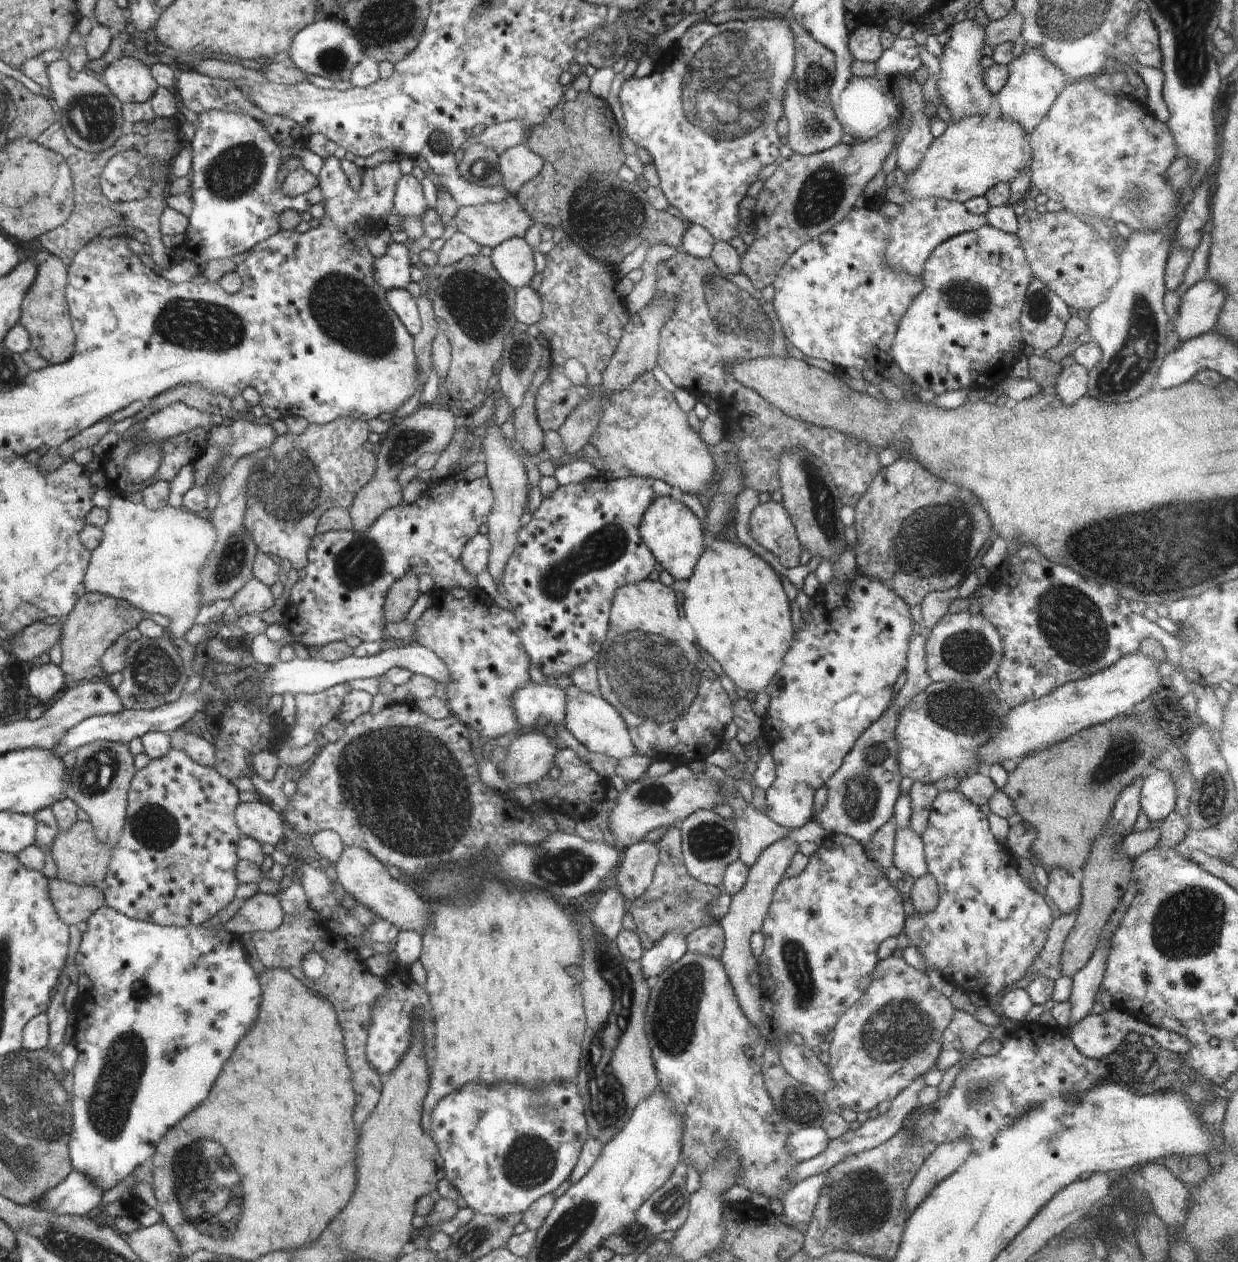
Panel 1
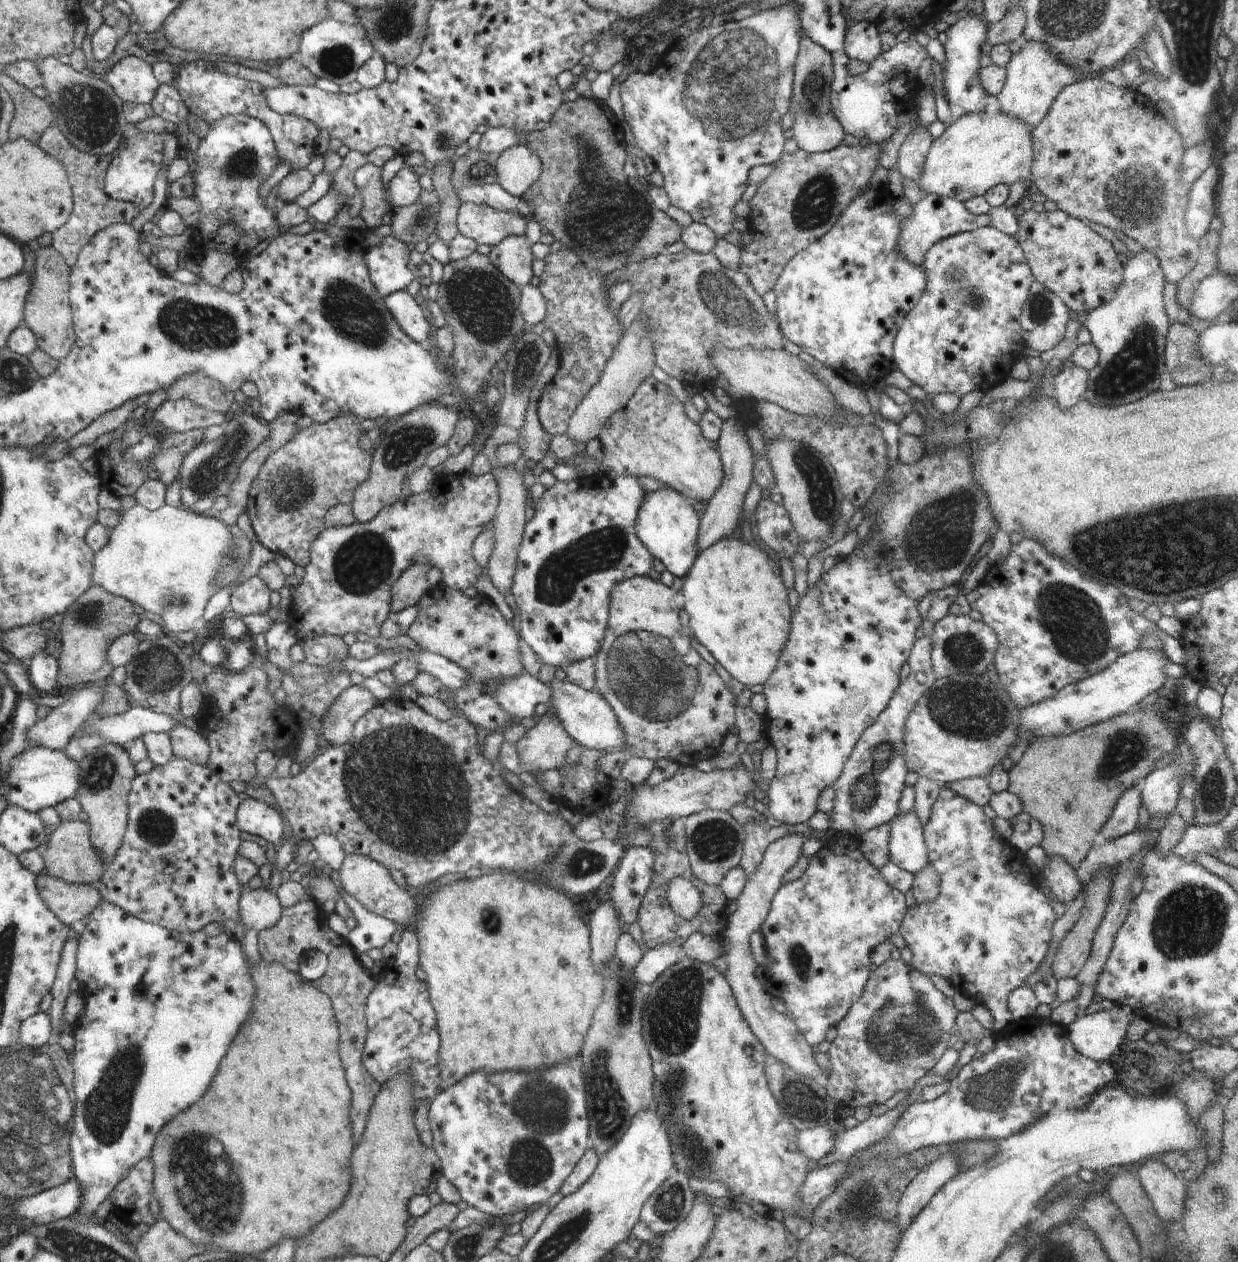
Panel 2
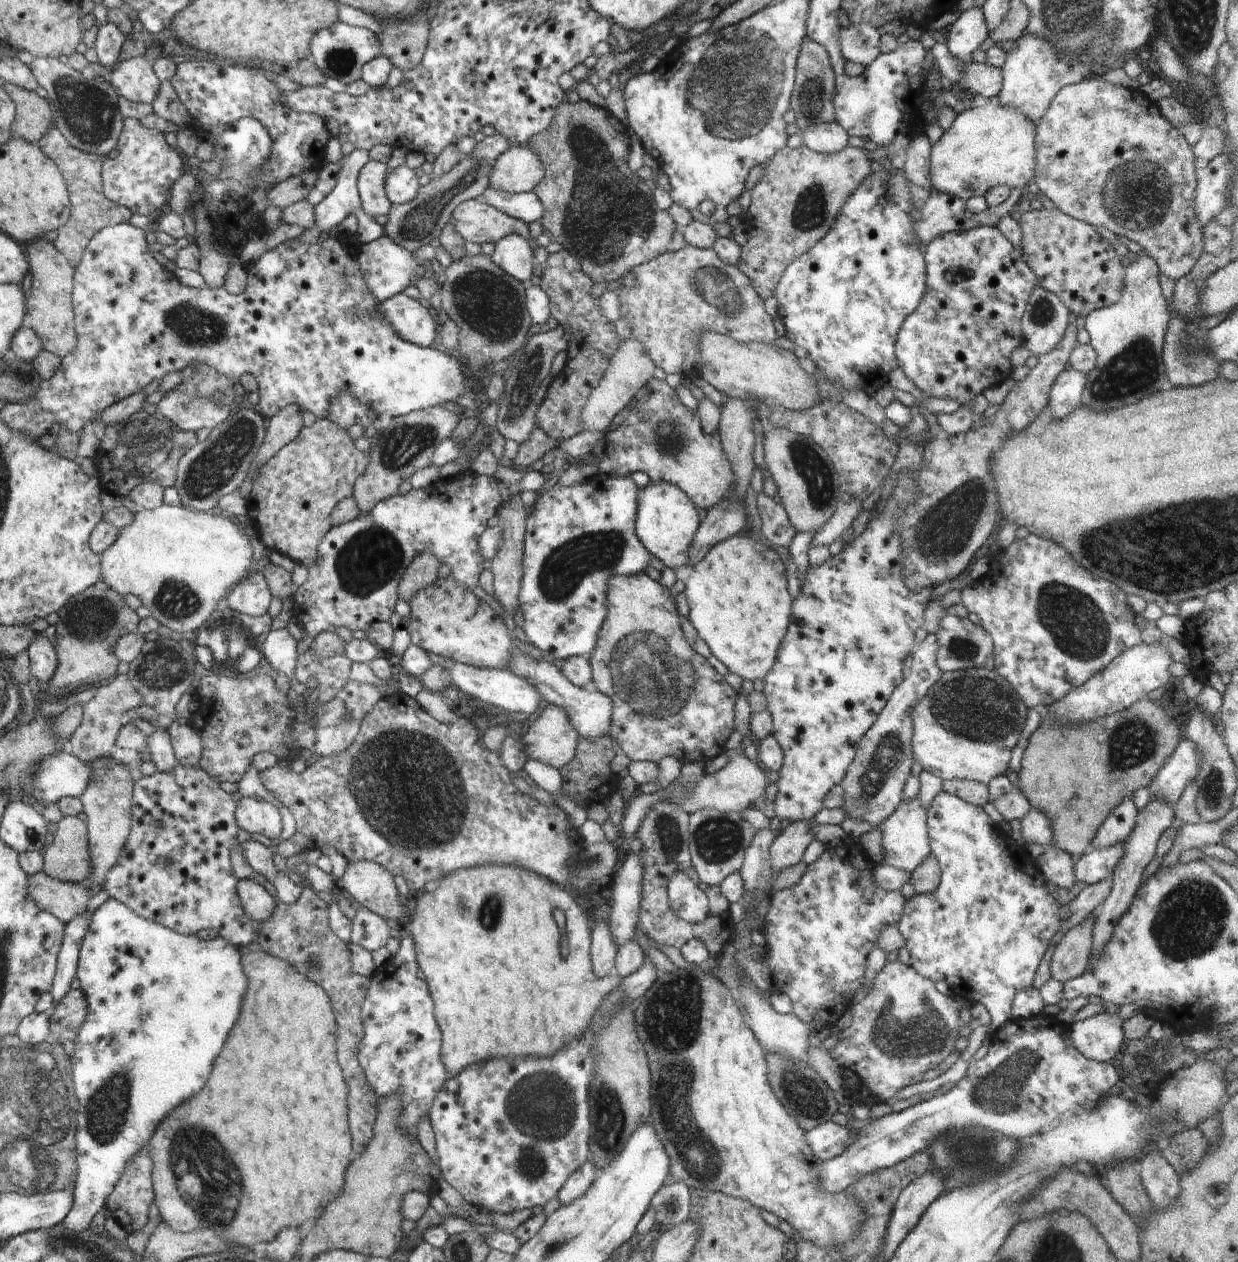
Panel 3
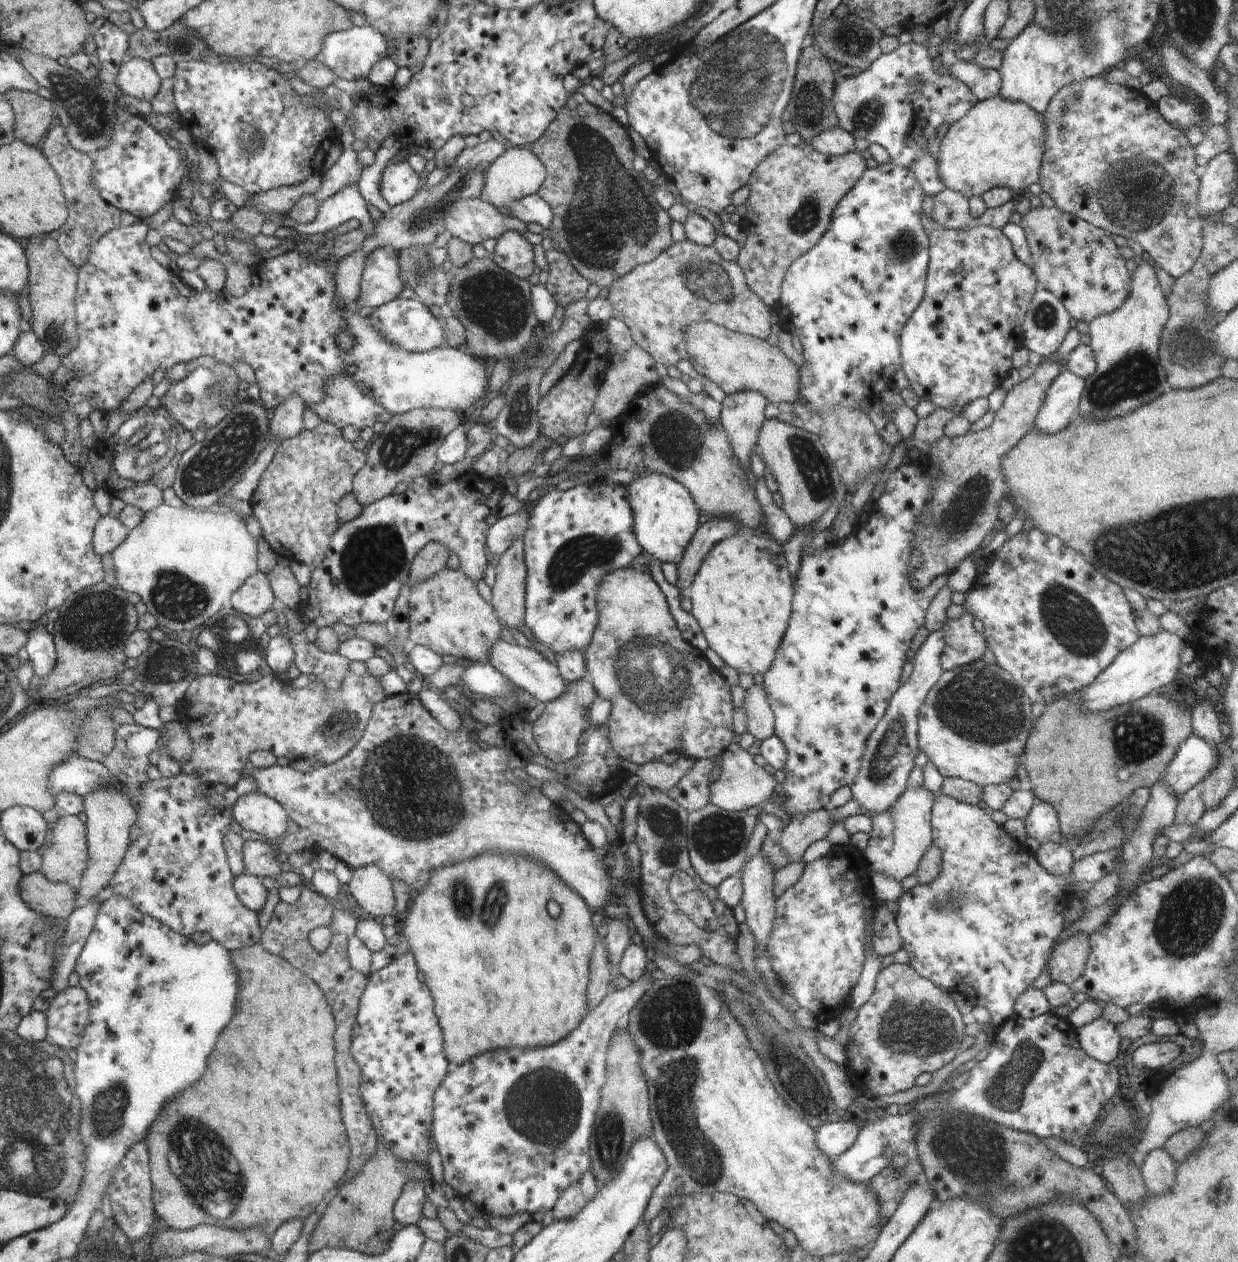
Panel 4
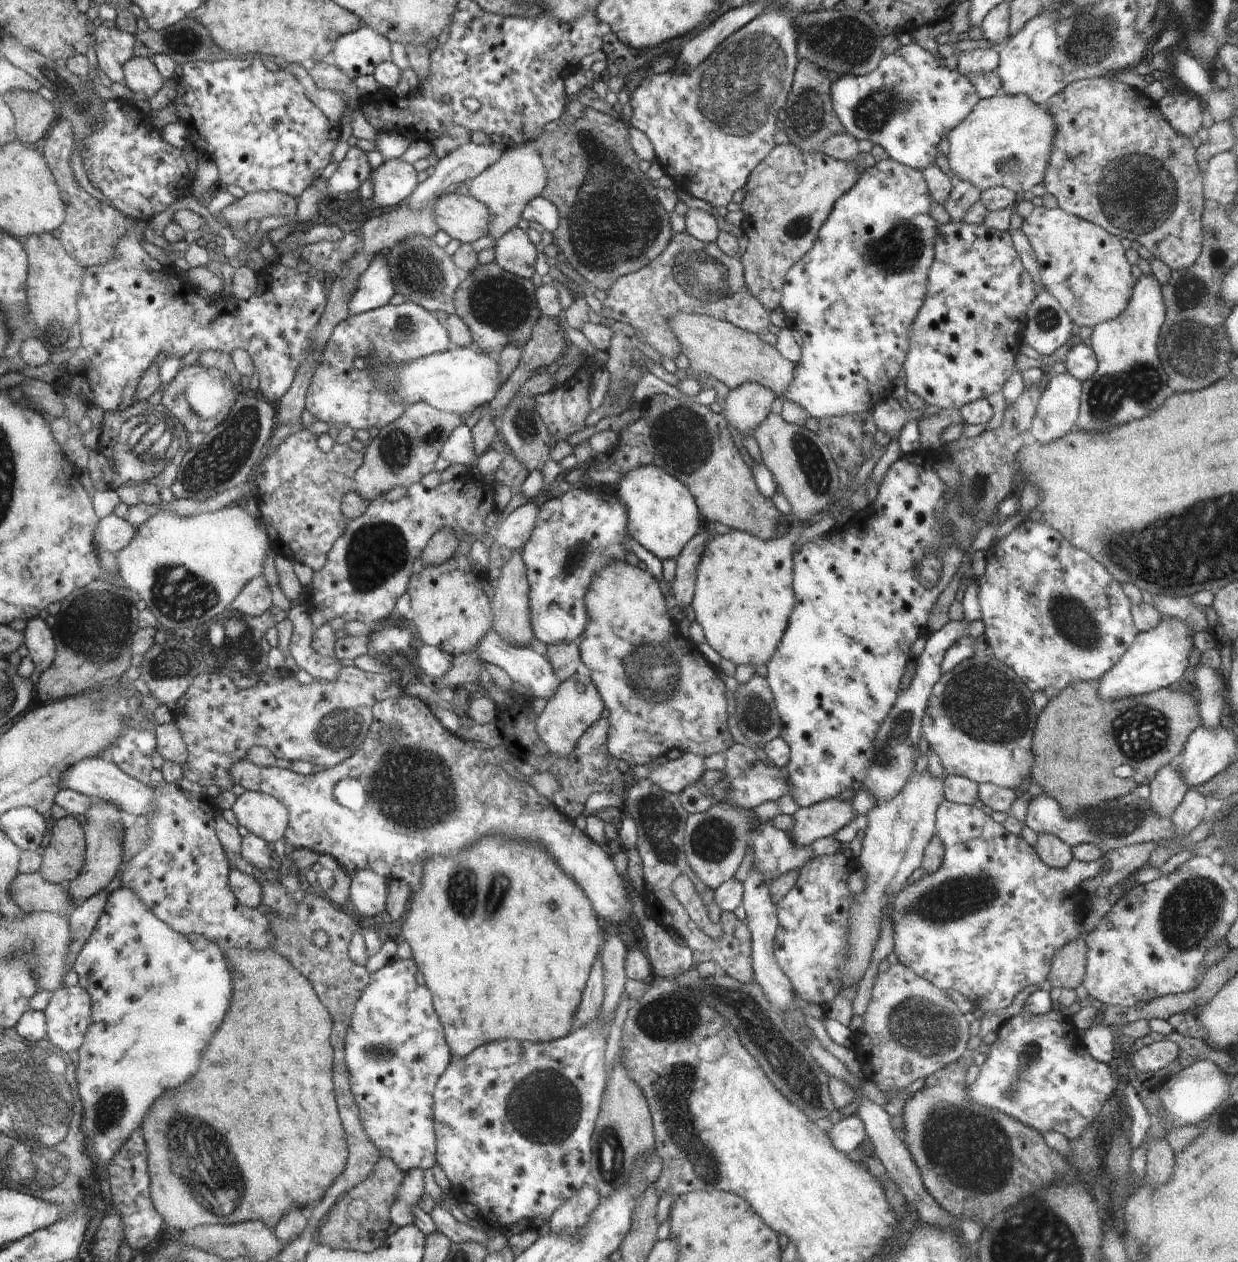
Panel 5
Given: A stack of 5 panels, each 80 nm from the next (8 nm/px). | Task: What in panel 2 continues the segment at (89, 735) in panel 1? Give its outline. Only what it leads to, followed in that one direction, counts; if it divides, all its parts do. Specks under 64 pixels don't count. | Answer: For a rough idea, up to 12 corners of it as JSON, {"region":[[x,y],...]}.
{"region":[[140,706],[95,719],[82,731],[128,747],[147,732],[168,733],[180,722]]}

